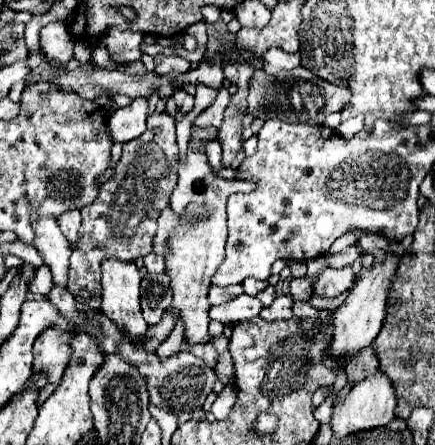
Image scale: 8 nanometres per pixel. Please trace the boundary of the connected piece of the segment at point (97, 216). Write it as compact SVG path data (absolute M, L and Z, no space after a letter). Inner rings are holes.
M166 113L150 115L146 133L124 145L122 159L118 161L112 177L100 187L96 201L80 209L80 239L70 243L72 255L68 271L68 289L74 295L82 289L100 293L100 265L104 259L114 257L120 261L136 261L152 253L156 219L162 209L168 207L168 197L178 179L178 157L174 117Z

